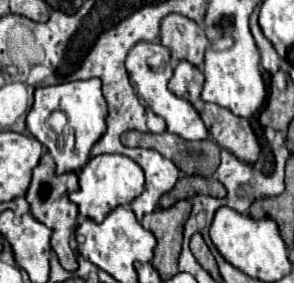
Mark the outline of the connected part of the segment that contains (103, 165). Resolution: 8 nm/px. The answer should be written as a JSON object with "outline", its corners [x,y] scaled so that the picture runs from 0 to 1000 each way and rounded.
{"outline":[[[337,548],[282,590],[269,611],[269,675],[241,682],[235,703],[269,731],[276,767],[344,788],[371,746],[405,724],[439,724],[466,689],[480,689],[486,640],[486,604],[466,576],[452,576],[452,562],[425,548]]]}

